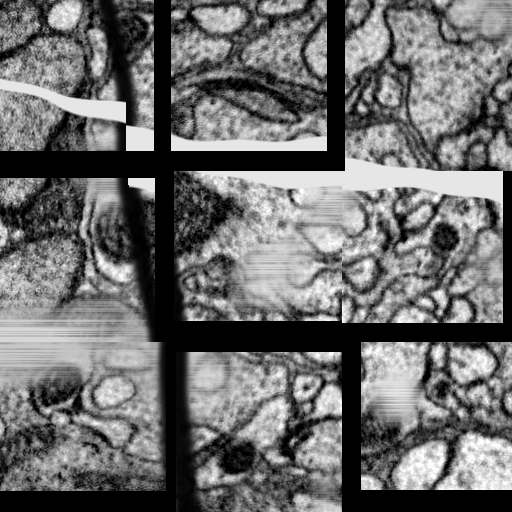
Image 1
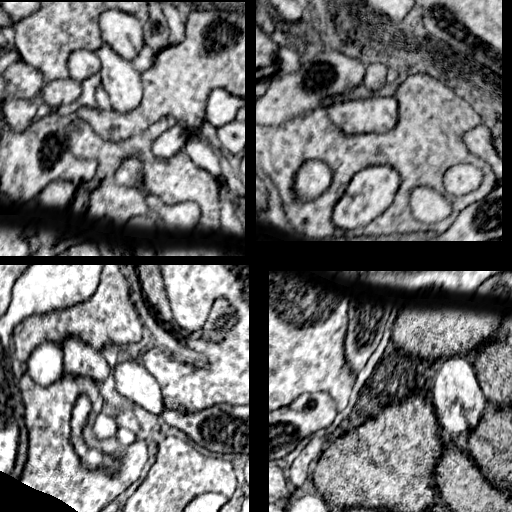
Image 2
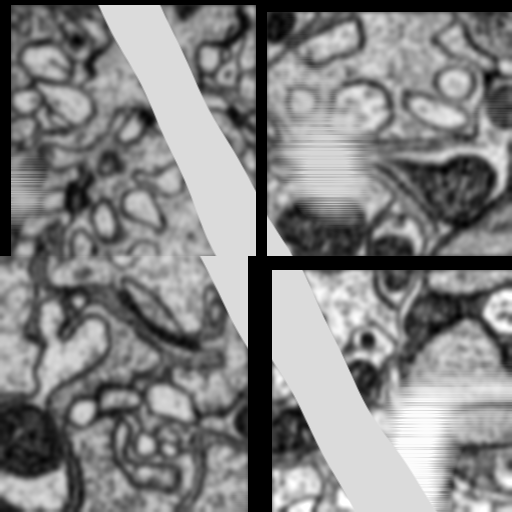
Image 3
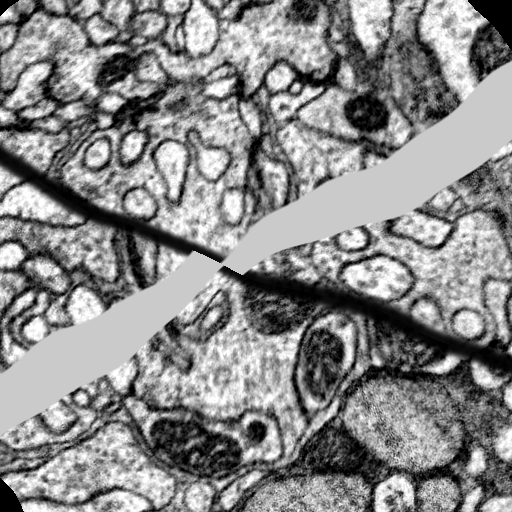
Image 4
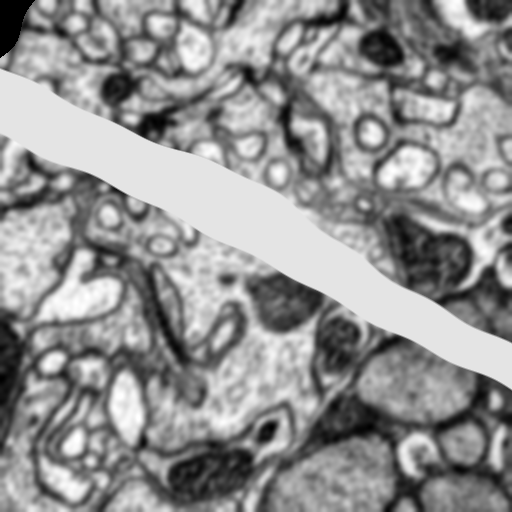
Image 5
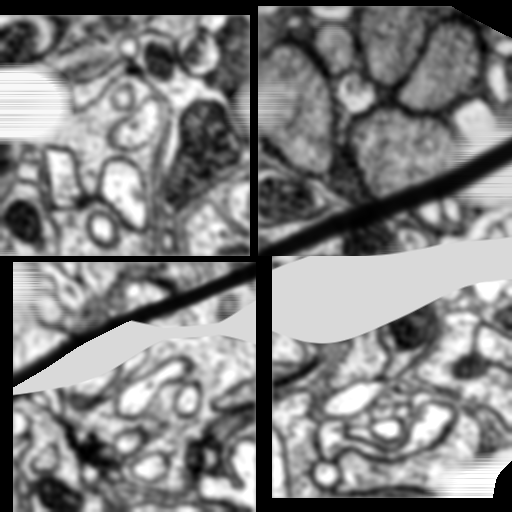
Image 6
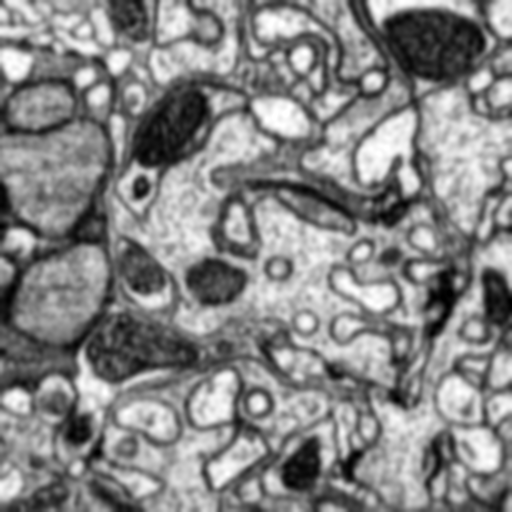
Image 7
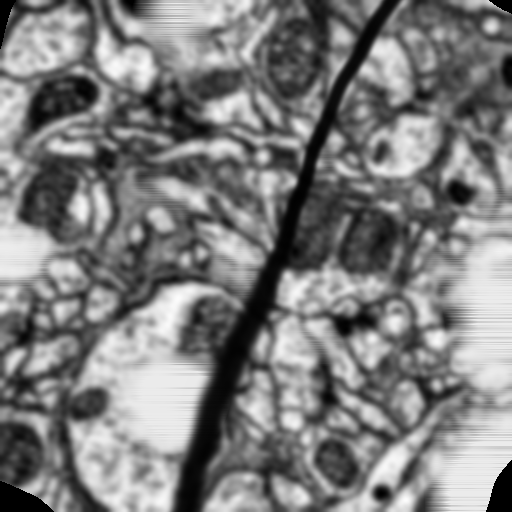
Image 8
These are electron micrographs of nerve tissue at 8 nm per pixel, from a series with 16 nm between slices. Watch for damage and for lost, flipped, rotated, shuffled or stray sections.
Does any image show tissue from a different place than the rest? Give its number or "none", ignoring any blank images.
8

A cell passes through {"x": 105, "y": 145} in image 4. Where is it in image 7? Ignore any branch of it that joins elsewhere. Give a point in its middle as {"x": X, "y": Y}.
{"x": 422, "y": 236}

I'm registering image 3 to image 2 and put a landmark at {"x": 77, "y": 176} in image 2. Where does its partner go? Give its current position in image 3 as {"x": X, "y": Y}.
{"x": 64, "y": 183}

